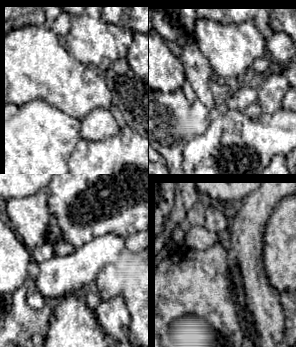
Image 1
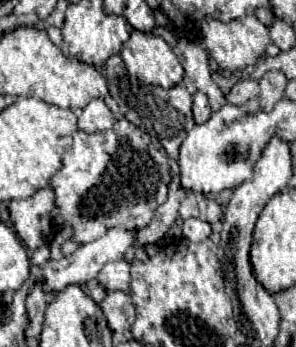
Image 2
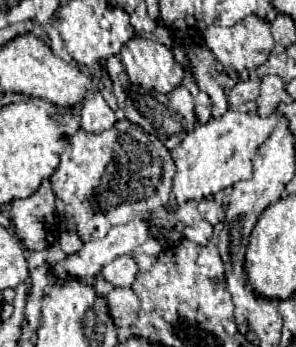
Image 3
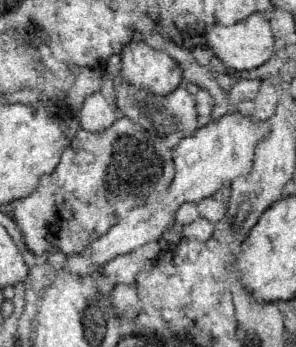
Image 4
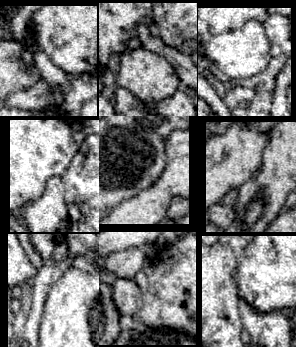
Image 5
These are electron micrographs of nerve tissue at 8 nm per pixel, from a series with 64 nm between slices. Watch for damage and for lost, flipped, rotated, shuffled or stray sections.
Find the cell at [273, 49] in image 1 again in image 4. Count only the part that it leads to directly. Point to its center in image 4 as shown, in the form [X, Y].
[283, 24]

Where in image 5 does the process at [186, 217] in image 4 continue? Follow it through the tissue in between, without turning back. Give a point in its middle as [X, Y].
[180, 206]

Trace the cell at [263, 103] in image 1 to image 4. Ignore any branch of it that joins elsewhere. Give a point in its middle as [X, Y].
[265, 106]

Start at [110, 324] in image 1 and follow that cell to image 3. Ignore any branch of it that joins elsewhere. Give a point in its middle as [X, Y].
[123, 305]

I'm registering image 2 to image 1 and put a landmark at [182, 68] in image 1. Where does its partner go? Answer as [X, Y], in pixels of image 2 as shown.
[182, 60]

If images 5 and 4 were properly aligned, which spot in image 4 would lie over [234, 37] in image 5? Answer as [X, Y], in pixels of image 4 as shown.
[239, 29]

